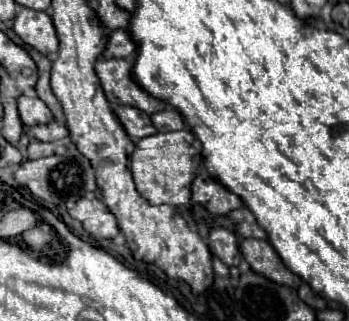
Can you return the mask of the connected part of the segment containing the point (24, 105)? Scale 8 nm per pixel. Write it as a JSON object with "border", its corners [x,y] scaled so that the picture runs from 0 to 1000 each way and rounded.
{"border":[[[57,299],[52,305],[52,355],[74,393],[138,386],[149,374],[149,349],[109,299]]]}

